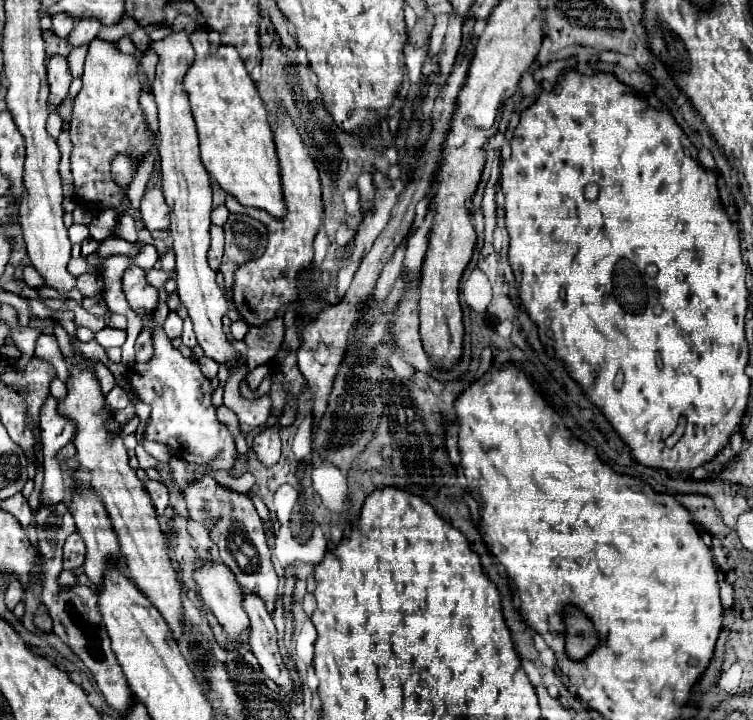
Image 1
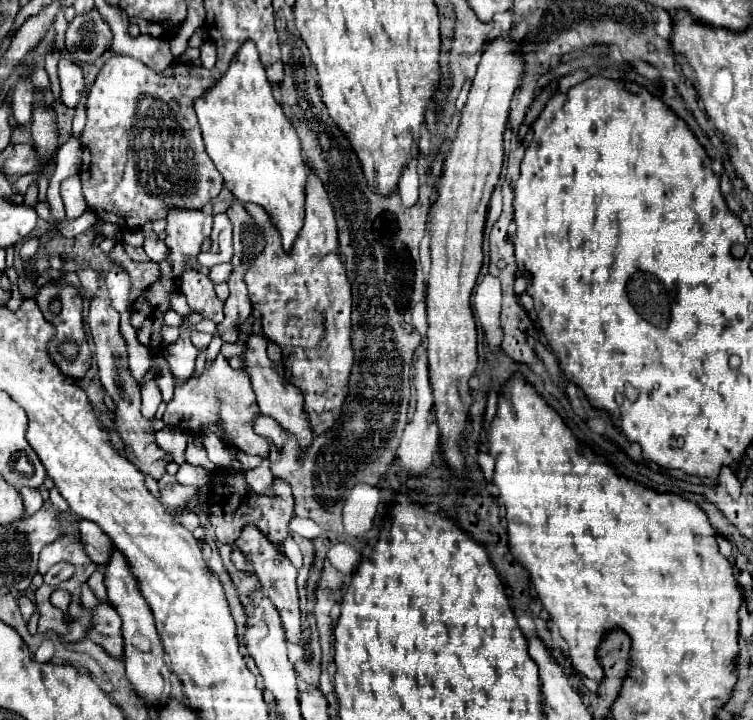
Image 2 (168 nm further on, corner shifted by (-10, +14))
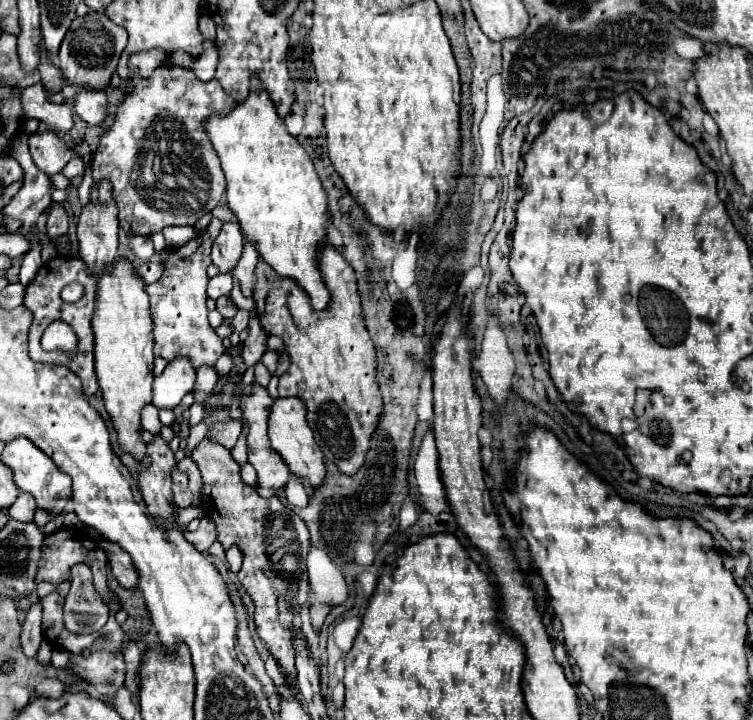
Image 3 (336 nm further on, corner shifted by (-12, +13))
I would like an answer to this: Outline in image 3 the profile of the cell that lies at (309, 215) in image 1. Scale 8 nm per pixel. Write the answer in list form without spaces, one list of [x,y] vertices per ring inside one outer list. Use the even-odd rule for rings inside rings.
[[[324,246],[322,250],[320,270],[332,294],[328,310],[312,310],[304,290],[294,280],[280,278],[262,260],[258,260],[256,266],[254,302],[266,334],[280,336],[292,358],[290,368],[280,376],[278,394],[304,400],[308,426],[326,460],[342,474],[354,476],[364,464],[384,400],[380,398],[380,386],[376,382],[376,354],[362,320],[354,270],[334,246]]]

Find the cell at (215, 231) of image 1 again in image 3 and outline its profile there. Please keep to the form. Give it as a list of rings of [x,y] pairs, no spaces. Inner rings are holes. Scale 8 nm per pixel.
[[[236,222],[222,224],[220,236],[212,244],[212,262],[220,274],[228,274],[236,268],[244,248],[244,236]]]

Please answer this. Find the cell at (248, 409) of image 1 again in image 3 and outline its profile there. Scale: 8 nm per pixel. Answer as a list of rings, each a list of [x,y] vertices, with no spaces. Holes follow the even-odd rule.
[[[293,474],[289,476],[288,484],[285,488],[285,496],[287,500],[296,507],[305,507],[309,502],[308,493],[299,478]]]

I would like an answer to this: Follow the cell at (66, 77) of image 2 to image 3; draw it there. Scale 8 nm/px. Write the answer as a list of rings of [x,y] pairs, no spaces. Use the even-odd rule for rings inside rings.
[[[80,88],[80,92],[74,98],[74,112],[88,124],[100,126],[106,118],[106,92],[92,92],[92,90],[84,90]]]

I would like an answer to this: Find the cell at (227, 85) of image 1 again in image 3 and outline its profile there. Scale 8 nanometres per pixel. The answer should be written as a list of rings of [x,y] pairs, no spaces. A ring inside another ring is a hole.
[[[256,76],[252,78],[252,90],[246,102],[238,104],[228,116],[212,116],[206,128],[226,174],[228,208],[234,212],[236,222],[240,224],[244,240],[256,248],[258,256],[272,266],[276,274],[282,278],[292,278],[302,290],[306,290],[314,310],[326,310],[330,306],[330,292],[320,274],[318,262],[322,246],[328,244],[328,198],[314,170],[312,158],[306,154],[302,144],[288,134],[284,120],[276,114],[272,100]]]

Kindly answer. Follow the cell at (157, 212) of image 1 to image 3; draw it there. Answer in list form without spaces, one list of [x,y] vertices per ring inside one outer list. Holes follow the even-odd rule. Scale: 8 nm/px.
[[[202,232],[188,244],[170,250],[168,260],[164,262],[164,274],[158,282],[148,284],[144,290],[150,296],[150,310],[154,320],[154,356],[162,356],[164,360],[174,360],[178,356],[190,358],[194,368],[200,366],[216,366],[216,360],[224,354],[222,340],[208,324],[208,308],[206,308],[206,286],[208,274],[206,268],[212,264],[210,260],[210,238],[208,232]]]

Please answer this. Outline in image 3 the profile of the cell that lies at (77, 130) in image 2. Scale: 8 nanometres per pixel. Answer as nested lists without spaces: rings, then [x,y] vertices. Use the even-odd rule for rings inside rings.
[[[52,130],[30,134],[32,160],[48,176],[62,172],[70,158],[83,158],[90,153],[89,145],[84,139],[80,140],[78,145],[68,148],[68,144]]]

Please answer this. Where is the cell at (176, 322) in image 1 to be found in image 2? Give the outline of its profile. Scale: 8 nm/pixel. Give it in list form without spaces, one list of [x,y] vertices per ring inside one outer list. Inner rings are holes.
[[[188,313],[182,317],[182,325],[180,325],[180,337],[176,343],[168,345],[166,351],[164,351],[164,357],[168,359],[170,363],[170,369],[174,373],[176,379],[184,381],[188,379],[192,373],[194,373],[194,361],[196,361],[196,355],[198,355],[198,349],[190,343],[190,329],[202,321],[202,317],[198,313]]]

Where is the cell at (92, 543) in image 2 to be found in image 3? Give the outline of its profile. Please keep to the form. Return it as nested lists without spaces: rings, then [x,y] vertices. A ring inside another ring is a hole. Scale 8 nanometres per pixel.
[[[108,540],[104,544],[104,550],[108,554],[112,574],[120,582],[120,586],[136,588],[136,568],[132,566],[132,560],[128,558],[128,552],[120,550],[120,546],[116,546],[116,544],[108,542]]]

